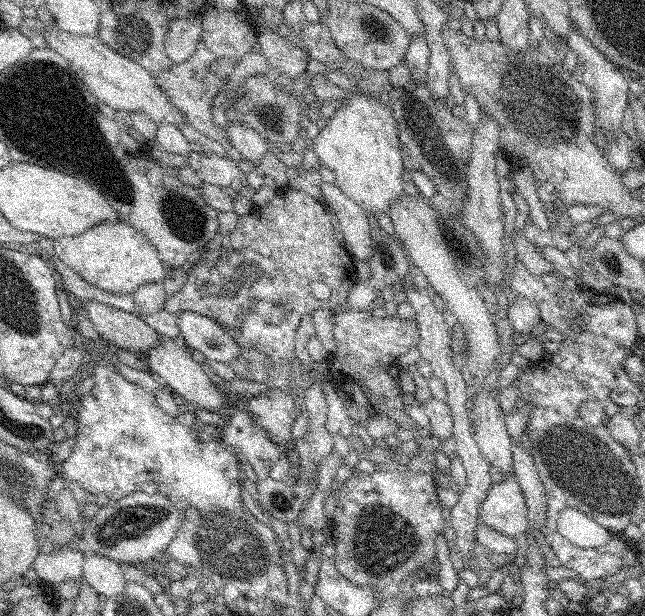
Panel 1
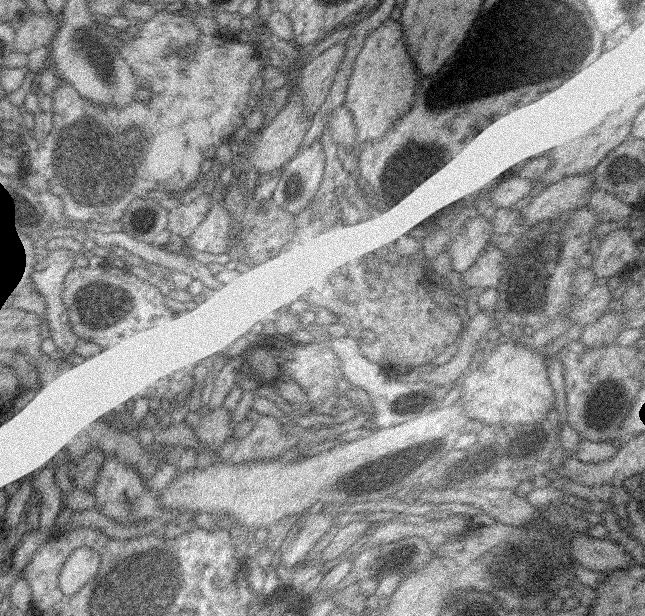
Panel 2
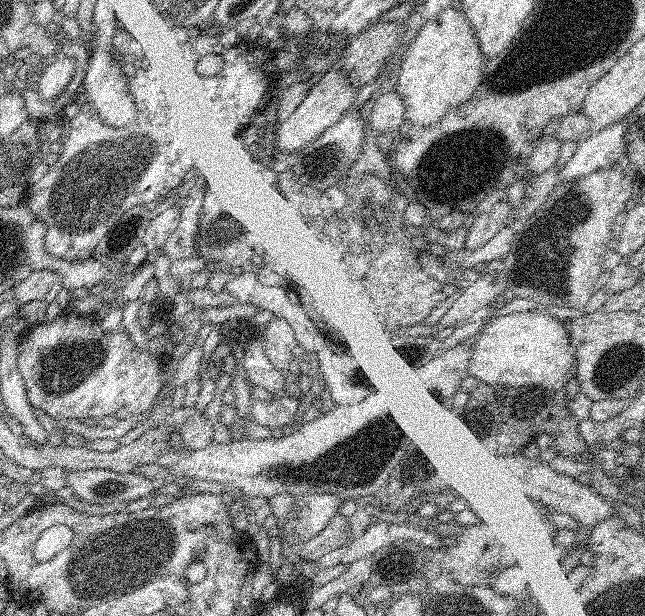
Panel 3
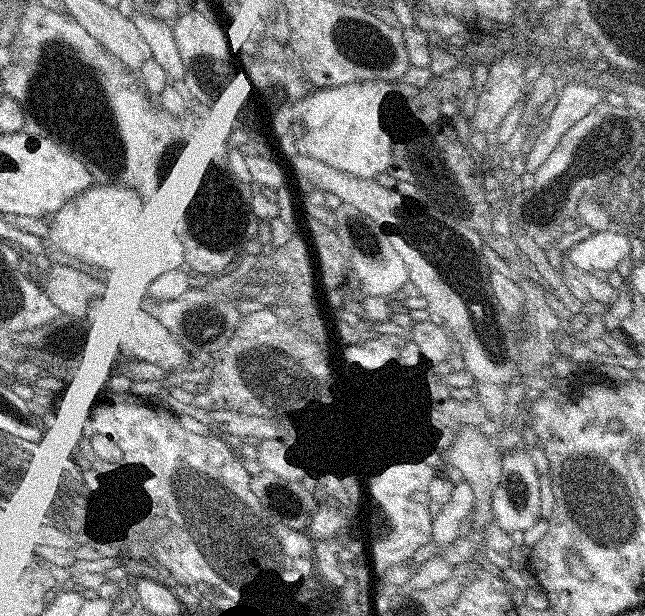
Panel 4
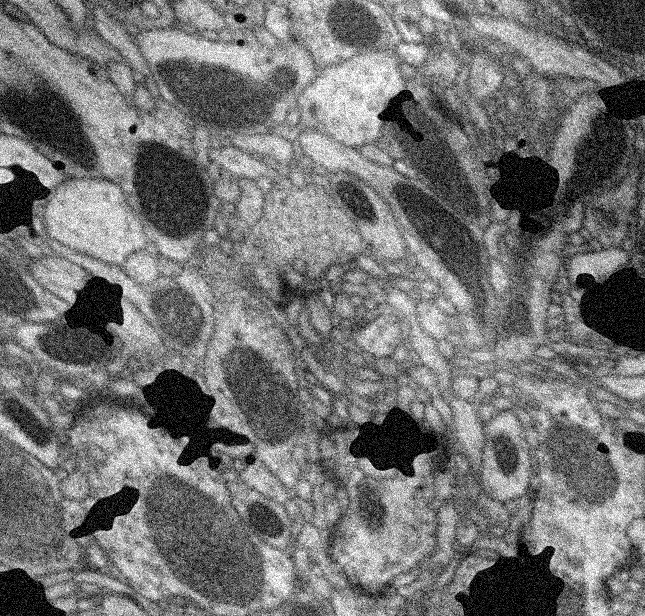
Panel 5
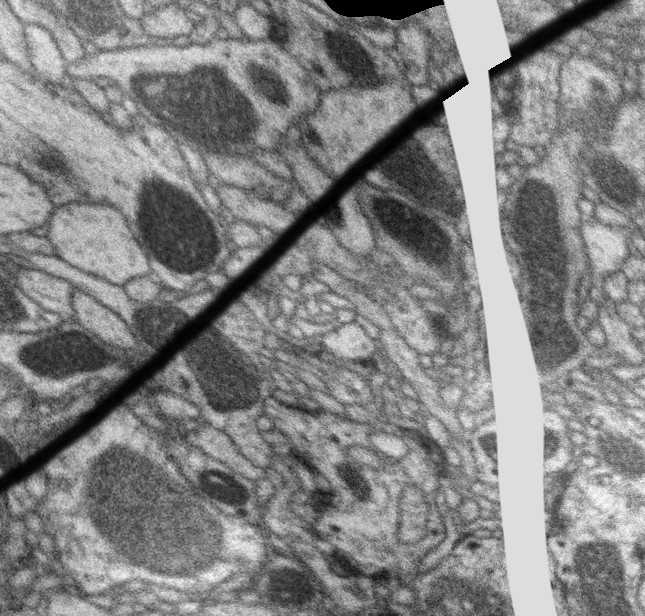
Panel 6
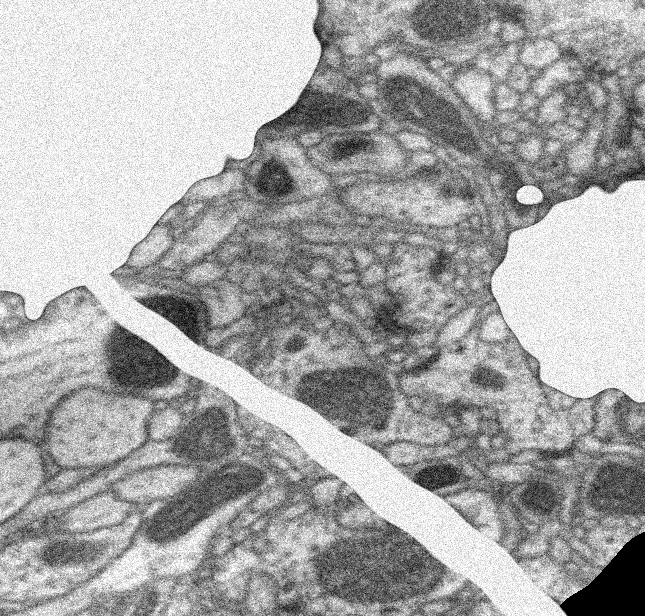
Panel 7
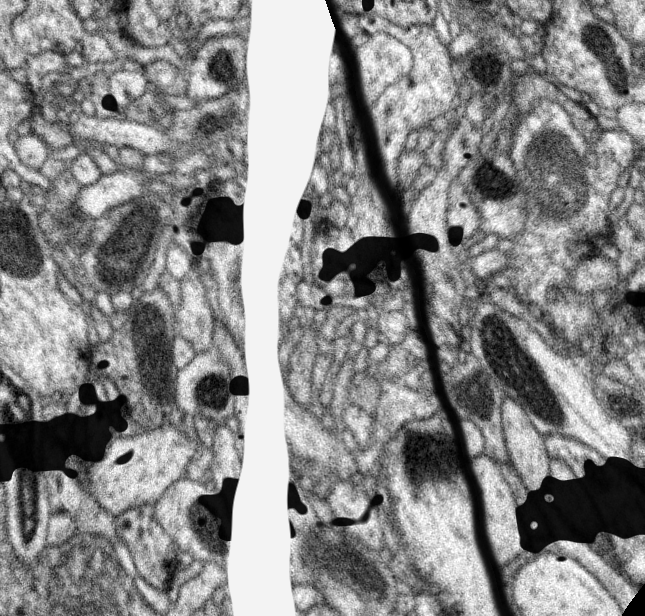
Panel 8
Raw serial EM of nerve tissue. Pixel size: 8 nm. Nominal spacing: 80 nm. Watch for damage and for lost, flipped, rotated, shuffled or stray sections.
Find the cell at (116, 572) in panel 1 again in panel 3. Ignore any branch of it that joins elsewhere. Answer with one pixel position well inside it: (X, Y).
(53, 80)

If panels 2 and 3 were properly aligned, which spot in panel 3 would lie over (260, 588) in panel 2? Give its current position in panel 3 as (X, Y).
(269, 555)

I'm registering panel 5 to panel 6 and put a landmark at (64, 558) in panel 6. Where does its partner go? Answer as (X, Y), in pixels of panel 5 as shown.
(122, 565)

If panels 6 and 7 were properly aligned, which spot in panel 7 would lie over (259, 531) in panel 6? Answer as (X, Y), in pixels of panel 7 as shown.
(485, 485)

